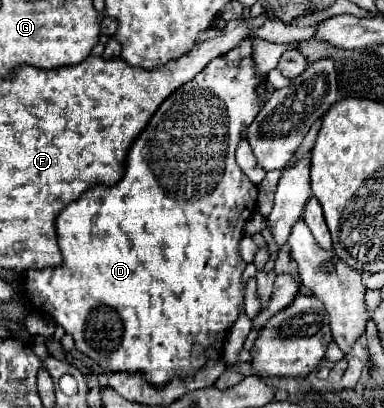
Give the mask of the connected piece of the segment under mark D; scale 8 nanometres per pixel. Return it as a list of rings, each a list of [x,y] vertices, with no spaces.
[[[245,40],[231,52],[227,52],[221,58],[211,60],[203,72],[199,72],[191,82],[183,84],[179,90],[175,90],[151,116],[143,132],[133,140],[125,164],[123,164],[123,176],[113,186],[95,184],[95,188],[89,188],[77,198],[75,202],[67,204],[59,216],[57,216],[57,240],[59,250],[63,256],[63,264],[59,268],[43,268],[43,270],[27,270],[21,280],[25,288],[27,300],[53,316],[53,320],[63,326],[65,334],[73,336],[75,348],[83,354],[87,354],[93,362],[97,362],[105,372],[119,372],[119,370],[137,370],[143,372],[143,376],[153,386],[163,386],[173,376],[189,376],[197,368],[201,368],[207,360],[219,358],[223,352],[225,332],[235,324],[239,310],[243,308],[243,286],[241,286],[241,272],[245,270],[245,262],[239,256],[237,244],[243,236],[243,226],[253,214],[253,208],[257,206],[257,186],[239,170],[235,162],[235,148],[241,138],[241,130],[251,124],[253,116],[259,114],[261,102],[257,100],[255,88],[265,76],[259,76],[253,68],[251,58],[251,40]]]

